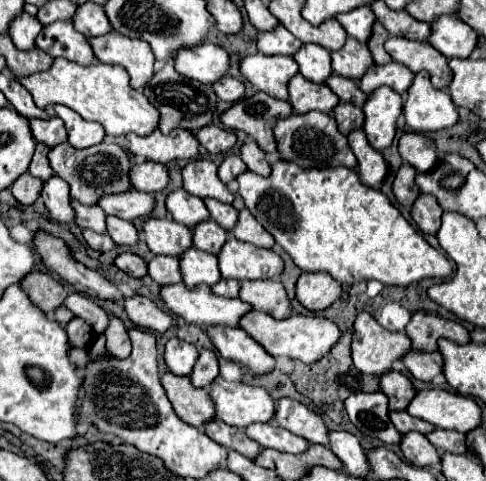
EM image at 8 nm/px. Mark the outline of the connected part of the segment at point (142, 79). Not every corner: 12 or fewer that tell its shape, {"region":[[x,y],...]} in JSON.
{"region":[[122,34],[92,38],[96,58],[118,64],[142,90],[154,76],[144,40]]}

